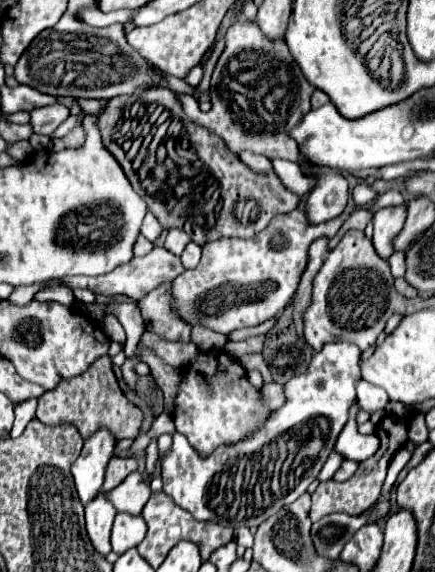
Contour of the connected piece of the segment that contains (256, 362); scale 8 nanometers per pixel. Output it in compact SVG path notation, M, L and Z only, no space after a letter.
M249 354L249 356L243 356L239 362L241 362L243 368L247 368L247 370L259 370L259 372L263 374L263 380L265 380L265 382L273 382L271 372L269 372L269 366L265 364L265 360L263 360L261 354Z

